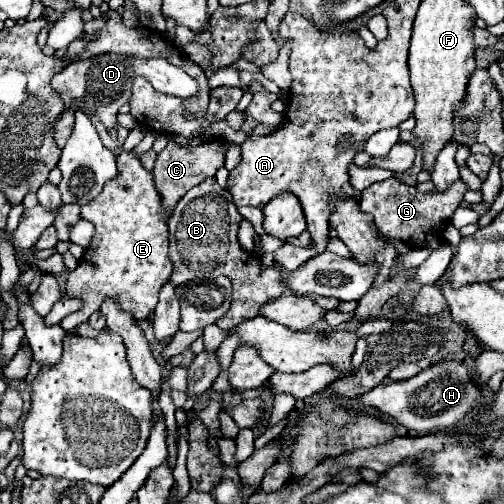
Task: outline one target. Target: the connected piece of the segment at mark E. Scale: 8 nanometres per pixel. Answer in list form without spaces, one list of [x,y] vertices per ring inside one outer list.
[[[132,150],[117,156],[116,164],[116,178],[108,180],[104,190],[92,202],[82,206],[82,218],[94,222],[96,234],[66,282],[66,294],[84,300],[82,310],[60,322],[66,332],[72,332],[78,324],[86,322],[108,298],[114,298],[120,310],[130,312],[136,320],[148,318],[158,304],[158,288],[168,282],[172,272],[166,226],[170,212],[160,212],[160,194],[154,188],[152,174],[144,170],[140,158]]]

